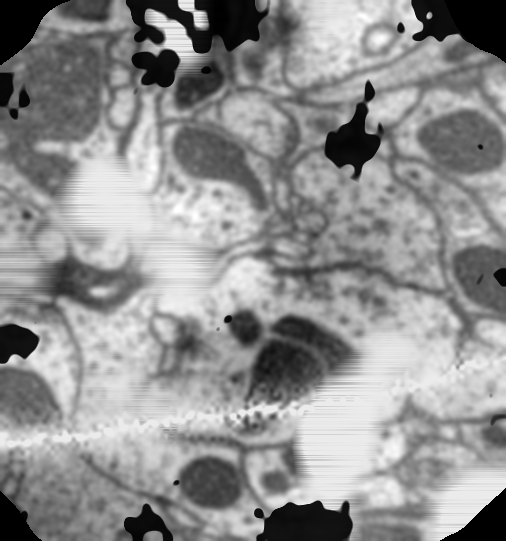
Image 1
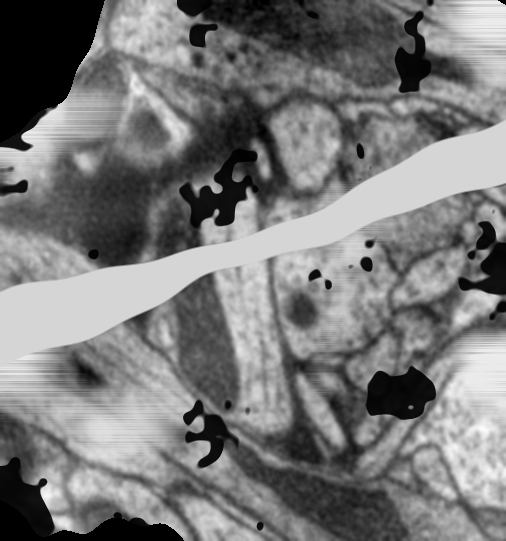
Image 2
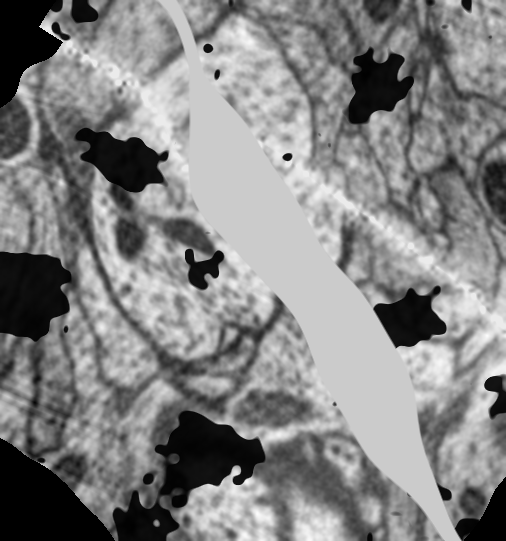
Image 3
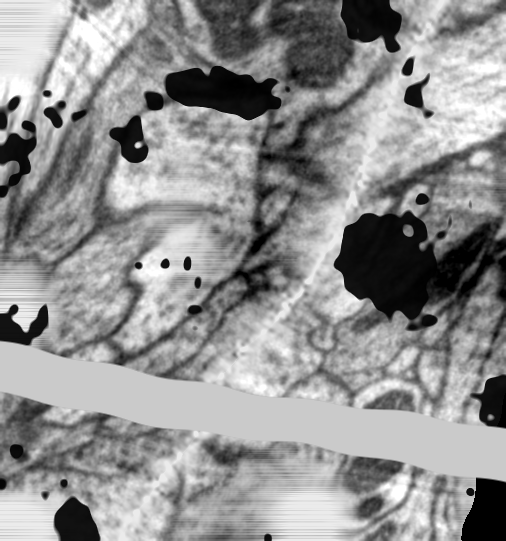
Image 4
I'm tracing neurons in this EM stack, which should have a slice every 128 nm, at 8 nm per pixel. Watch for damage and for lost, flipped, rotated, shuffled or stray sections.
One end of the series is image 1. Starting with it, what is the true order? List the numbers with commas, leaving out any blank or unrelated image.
1, 3, 4, 2

